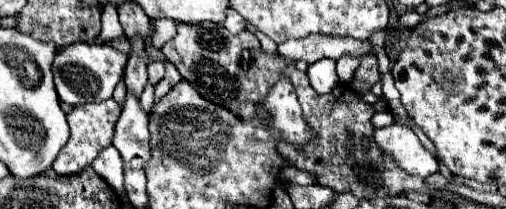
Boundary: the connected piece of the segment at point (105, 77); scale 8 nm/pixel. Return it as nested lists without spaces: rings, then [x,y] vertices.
[[[73,43],[69,47],[57,49],[55,61],[53,61],[53,77],[55,77],[55,87],[59,93],[59,99],[73,107],[111,99],[117,83],[125,75],[127,59],[129,57],[125,53],[121,53],[109,45]]]

